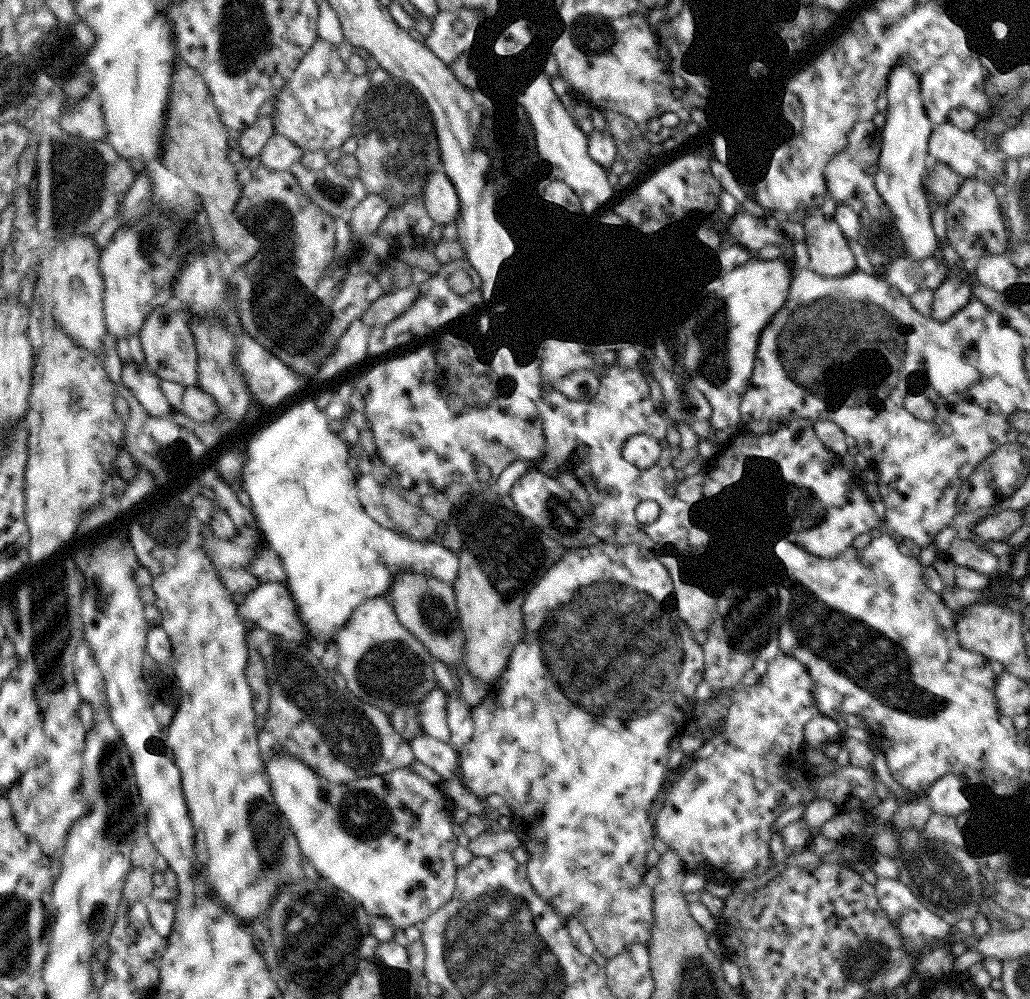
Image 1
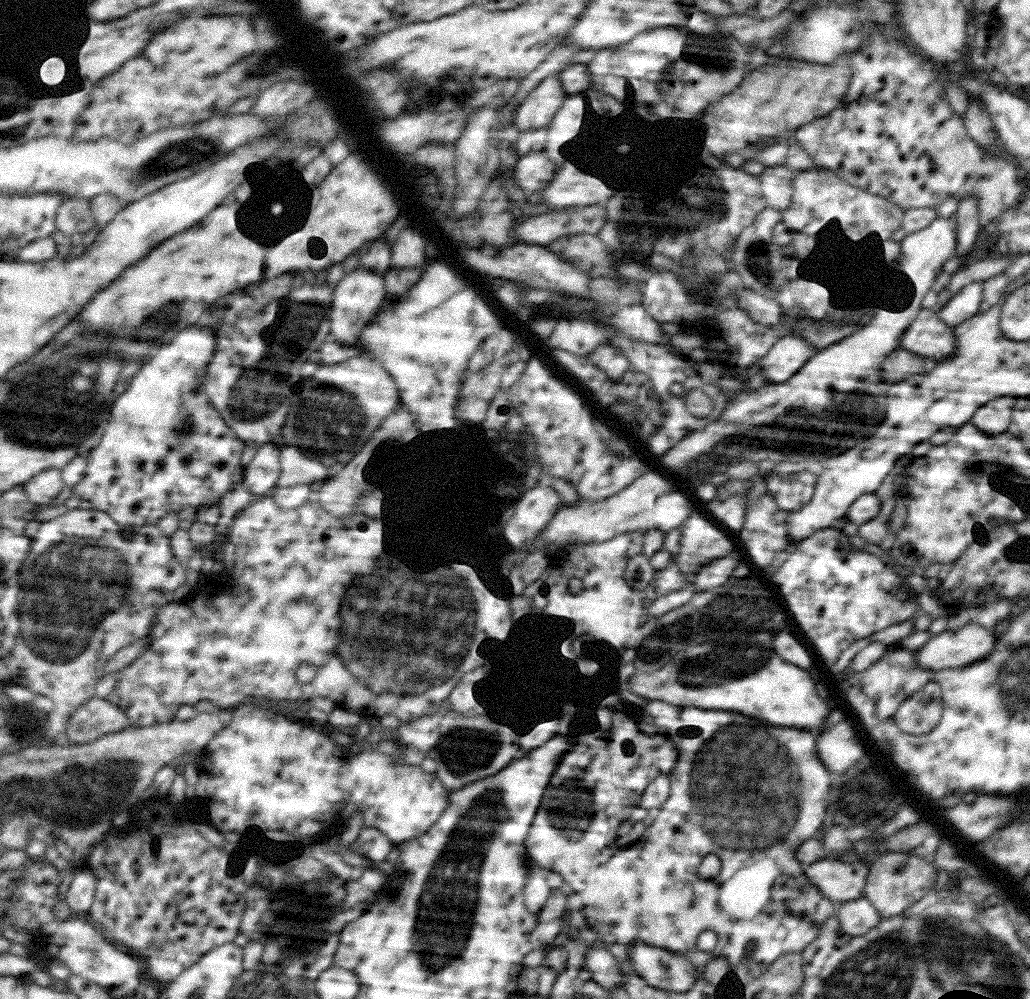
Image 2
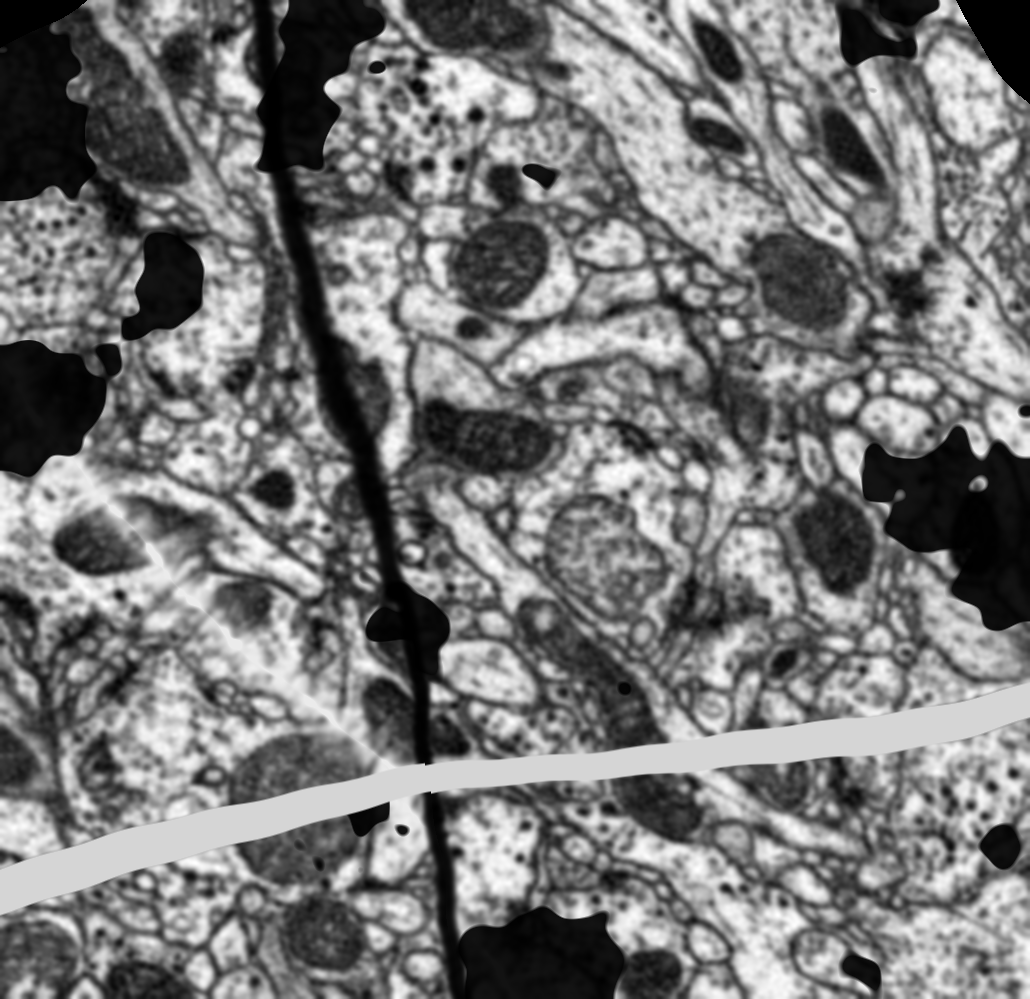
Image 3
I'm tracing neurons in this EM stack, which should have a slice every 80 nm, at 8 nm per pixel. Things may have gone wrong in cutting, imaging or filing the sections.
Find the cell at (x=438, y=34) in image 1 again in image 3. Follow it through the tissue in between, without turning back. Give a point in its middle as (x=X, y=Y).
(x=769, y=856)

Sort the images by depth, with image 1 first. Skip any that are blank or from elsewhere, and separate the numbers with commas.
1, 2, 3

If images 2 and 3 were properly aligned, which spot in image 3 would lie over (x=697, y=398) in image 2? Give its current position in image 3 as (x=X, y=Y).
(x=648, y=630)

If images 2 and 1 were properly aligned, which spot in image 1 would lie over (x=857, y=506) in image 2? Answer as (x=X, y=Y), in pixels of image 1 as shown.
(x=601, y=159)

